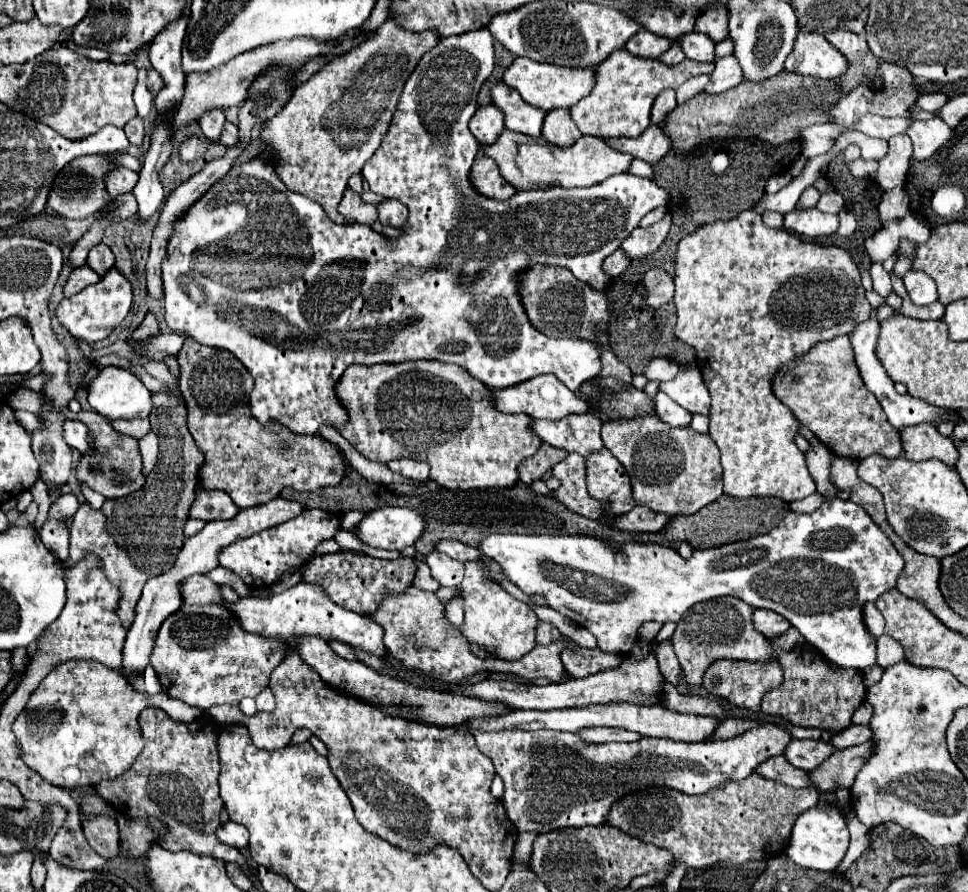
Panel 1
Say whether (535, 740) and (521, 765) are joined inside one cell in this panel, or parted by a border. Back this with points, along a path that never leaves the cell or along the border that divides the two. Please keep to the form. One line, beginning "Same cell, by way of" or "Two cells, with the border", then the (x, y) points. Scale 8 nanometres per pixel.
Same cell, by way of (530, 752)

